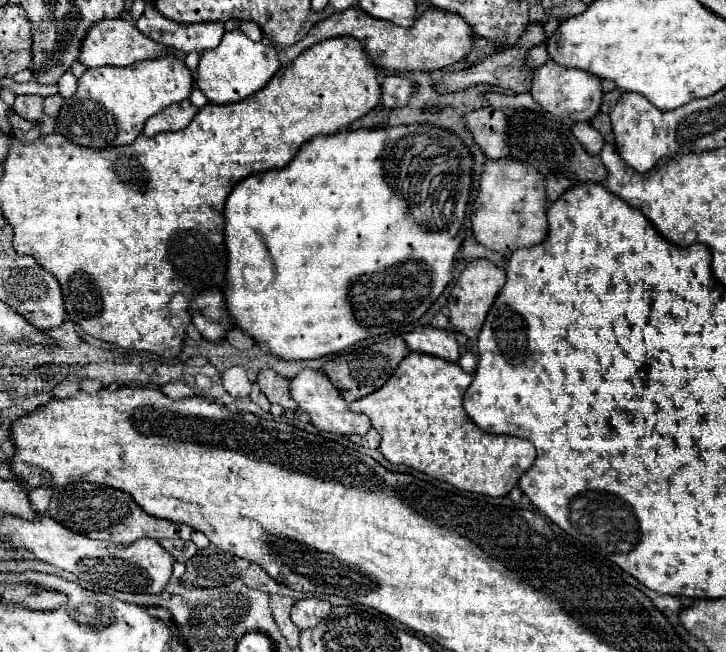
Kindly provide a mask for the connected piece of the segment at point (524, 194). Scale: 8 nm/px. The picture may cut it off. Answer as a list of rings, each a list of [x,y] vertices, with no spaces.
[[[513,158],[489,160],[485,162],[479,180],[481,180],[479,194],[471,202],[473,206],[471,228],[479,244],[509,256],[513,250],[535,246],[545,238],[547,232],[545,180],[533,166]]]

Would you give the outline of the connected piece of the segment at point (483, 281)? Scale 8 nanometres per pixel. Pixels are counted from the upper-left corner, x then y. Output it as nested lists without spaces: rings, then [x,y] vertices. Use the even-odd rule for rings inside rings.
[[[477,258],[477,260],[471,260],[465,270],[461,272],[461,276],[457,278],[455,286],[451,288],[451,294],[449,294],[449,300],[447,300],[447,310],[449,310],[449,322],[451,326],[465,334],[469,340],[475,340],[483,322],[485,322],[485,316],[487,316],[487,310],[491,308],[495,296],[499,294],[501,290],[501,284],[505,284],[505,270],[495,266],[493,262],[485,260],[485,258]]]

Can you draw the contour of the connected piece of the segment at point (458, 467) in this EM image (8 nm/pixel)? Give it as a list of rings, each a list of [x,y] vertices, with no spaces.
[[[411,352],[381,390],[351,402],[349,408],[369,416],[371,426],[381,434],[379,450],[391,464],[411,466],[459,490],[505,496],[533,464],[535,448],[517,436],[487,434],[467,418],[461,400],[471,378],[457,362]]]

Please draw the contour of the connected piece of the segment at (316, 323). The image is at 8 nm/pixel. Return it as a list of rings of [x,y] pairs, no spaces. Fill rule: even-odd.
[[[409,124],[409,126],[395,126],[395,128],[383,128],[383,130],[347,130],[347,132],[337,132],[331,136],[317,136],[301,146],[301,150],[297,152],[297,156],[291,160],[289,166],[285,166],[281,170],[267,170],[267,172],[259,172],[249,178],[243,178],[241,182],[237,182],[237,186],[227,196],[225,212],[223,212],[223,216],[225,216],[225,246],[227,246],[227,276],[225,276],[225,286],[223,286],[223,298],[225,298],[225,306],[227,306],[229,314],[235,318],[237,328],[247,332],[255,340],[255,344],[265,346],[271,354],[277,354],[277,358],[281,358],[281,360],[311,360],[311,358],[323,358],[327,354],[337,354],[349,346],[353,346],[359,340],[365,340],[365,338],[371,338],[377,334],[385,334],[385,332],[397,330],[399,326],[409,326],[409,324],[417,322],[425,314],[425,310],[441,296],[441,292],[445,290],[445,286],[451,280],[453,260],[463,242],[461,228],[463,228],[465,208],[467,208],[467,200],[469,200],[469,186],[471,186],[471,154],[469,154],[469,150],[463,146],[463,142],[455,134],[441,130],[437,126],[425,126],[425,124]]]

